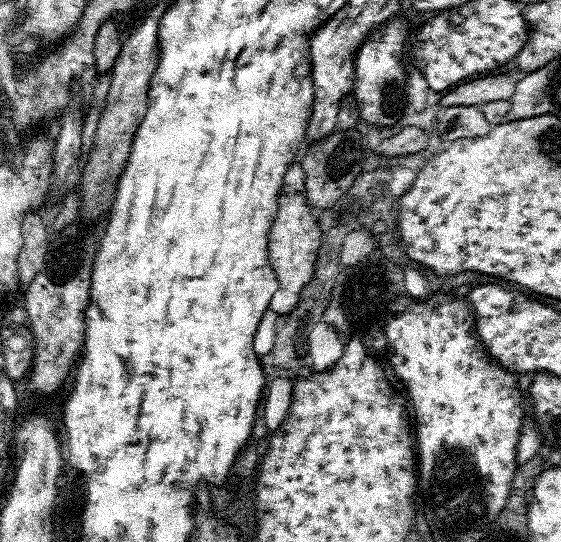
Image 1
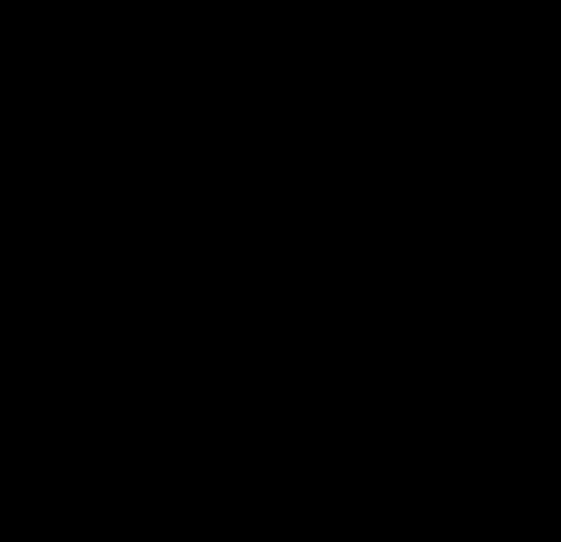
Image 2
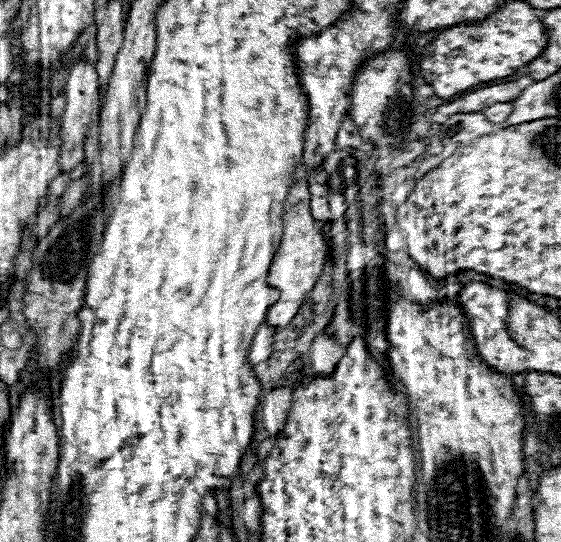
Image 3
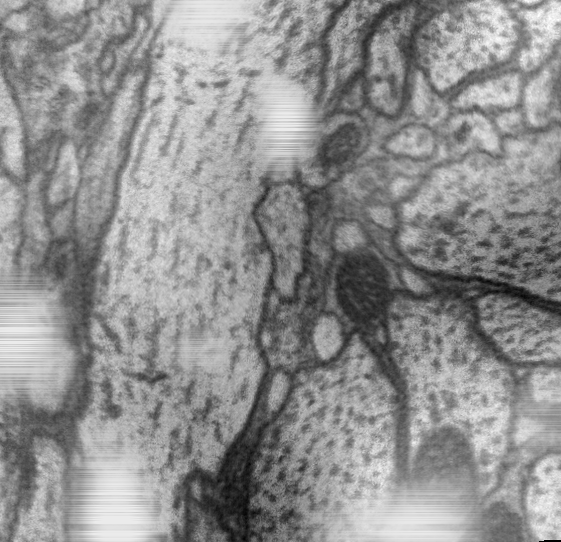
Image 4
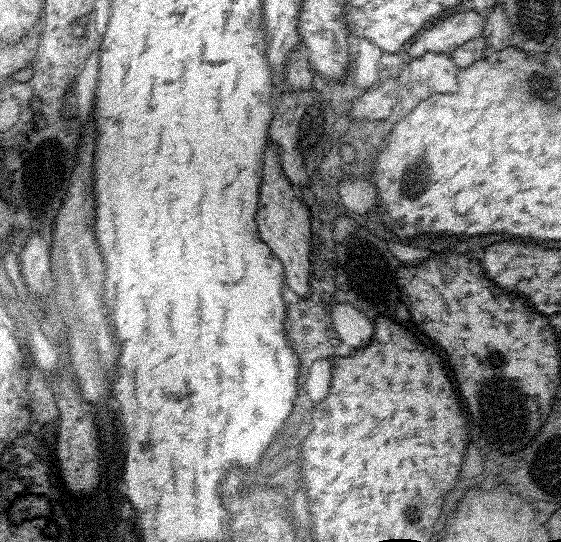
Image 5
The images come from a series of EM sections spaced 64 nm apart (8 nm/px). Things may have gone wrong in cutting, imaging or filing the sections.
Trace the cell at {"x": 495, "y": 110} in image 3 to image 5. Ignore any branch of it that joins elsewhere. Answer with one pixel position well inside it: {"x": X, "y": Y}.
{"x": 468, "y": 54}

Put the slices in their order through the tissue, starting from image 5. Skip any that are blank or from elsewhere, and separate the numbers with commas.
5, 4, 1, 3

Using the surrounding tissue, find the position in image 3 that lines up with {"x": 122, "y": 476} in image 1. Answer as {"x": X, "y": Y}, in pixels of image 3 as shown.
{"x": 121, "y": 476}

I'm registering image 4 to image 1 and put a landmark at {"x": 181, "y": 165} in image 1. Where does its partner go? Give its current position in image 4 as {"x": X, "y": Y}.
{"x": 176, "y": 155}

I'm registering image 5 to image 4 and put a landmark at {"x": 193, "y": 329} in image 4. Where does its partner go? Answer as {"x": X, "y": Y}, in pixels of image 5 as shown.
{"x": 216, "y": 343}

